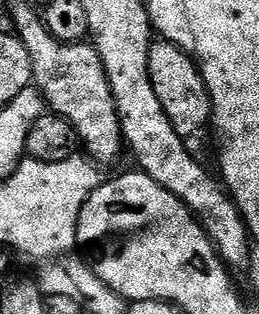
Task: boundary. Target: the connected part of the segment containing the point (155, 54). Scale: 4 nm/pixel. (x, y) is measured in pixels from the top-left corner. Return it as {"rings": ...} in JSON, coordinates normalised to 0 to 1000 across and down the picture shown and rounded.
{"rings":[[[606,124],[575,150],[568,226],[583,239],[583,277],[598,277],[614,331],[629,354],[645,354],[645,379],[660,379],[660,404],[676,404],[676,417],[691,417],[691,430],[718,443],[772,427],[772,411],[811,395],[822,366],[822,322],[807,309],[807,280],[776,236],[772,207],[676,137]]]}

